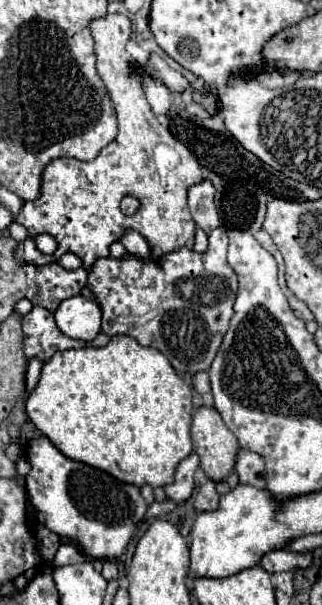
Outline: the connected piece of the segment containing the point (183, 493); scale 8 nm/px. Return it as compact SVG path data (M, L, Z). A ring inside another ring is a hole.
M191 453L189 457L185 457L177 469L175 469L175 481L171 485L165 487L165 493L171 501L175 503L183 503L191 497L193 493L193 487L195 487L195 471L199 467L199 455L197 453Z

